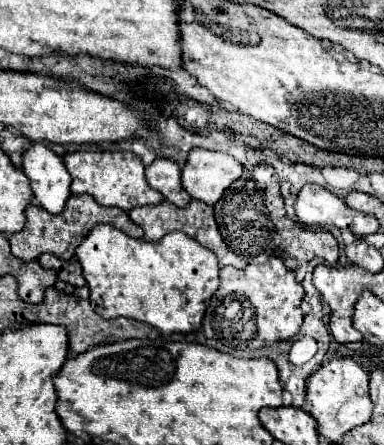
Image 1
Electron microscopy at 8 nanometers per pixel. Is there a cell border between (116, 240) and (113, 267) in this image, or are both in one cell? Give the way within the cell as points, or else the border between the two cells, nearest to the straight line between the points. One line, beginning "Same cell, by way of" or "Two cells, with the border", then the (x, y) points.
Same cell, by way of (119, 253)

